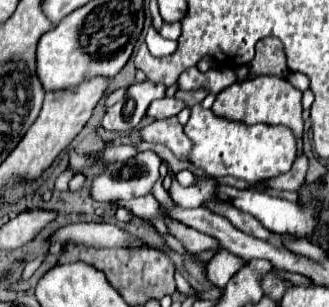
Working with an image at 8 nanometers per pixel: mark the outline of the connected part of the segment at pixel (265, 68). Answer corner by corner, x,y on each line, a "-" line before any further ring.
262,38
256,44
254,62
248,66
252,74
268,74
268,76
286,76
286,54
284,44
278,38

